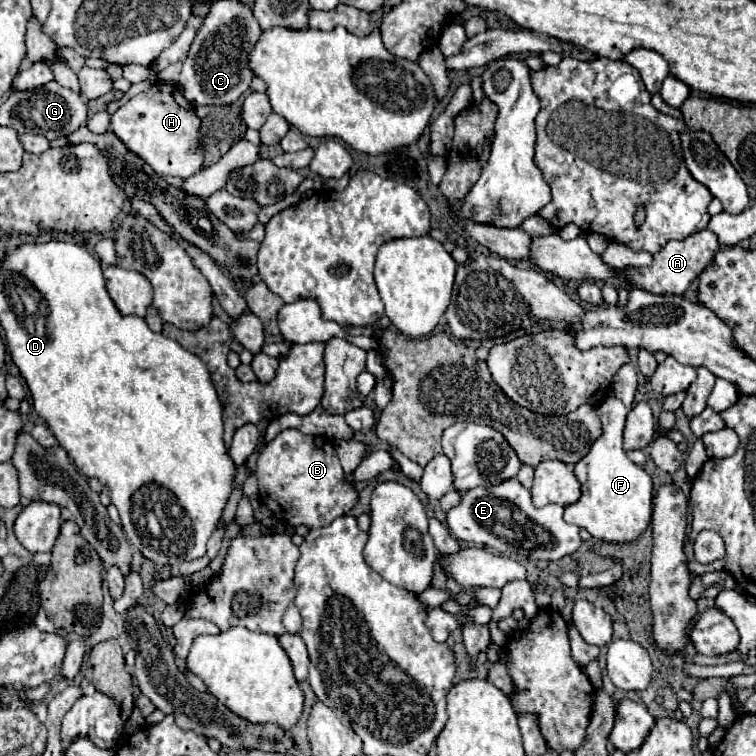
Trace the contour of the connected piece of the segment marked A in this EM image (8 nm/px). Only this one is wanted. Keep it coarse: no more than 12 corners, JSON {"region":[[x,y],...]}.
{"region":[[711,230],[667,242],[651,266],[623,272],[629,286],[683,296],[721,248]]}

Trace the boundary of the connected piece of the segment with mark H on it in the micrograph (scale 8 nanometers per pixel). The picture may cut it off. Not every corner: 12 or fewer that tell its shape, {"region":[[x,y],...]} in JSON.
{"region":[[157,82],[111,130],[163,178],[203,168],[201,118]]}

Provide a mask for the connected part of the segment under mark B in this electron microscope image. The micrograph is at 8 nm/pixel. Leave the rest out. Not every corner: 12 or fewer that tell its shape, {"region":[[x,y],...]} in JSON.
{"region":[[281,432],[259,454],[261,498],[323,528],[349,514],[333,442]]}

